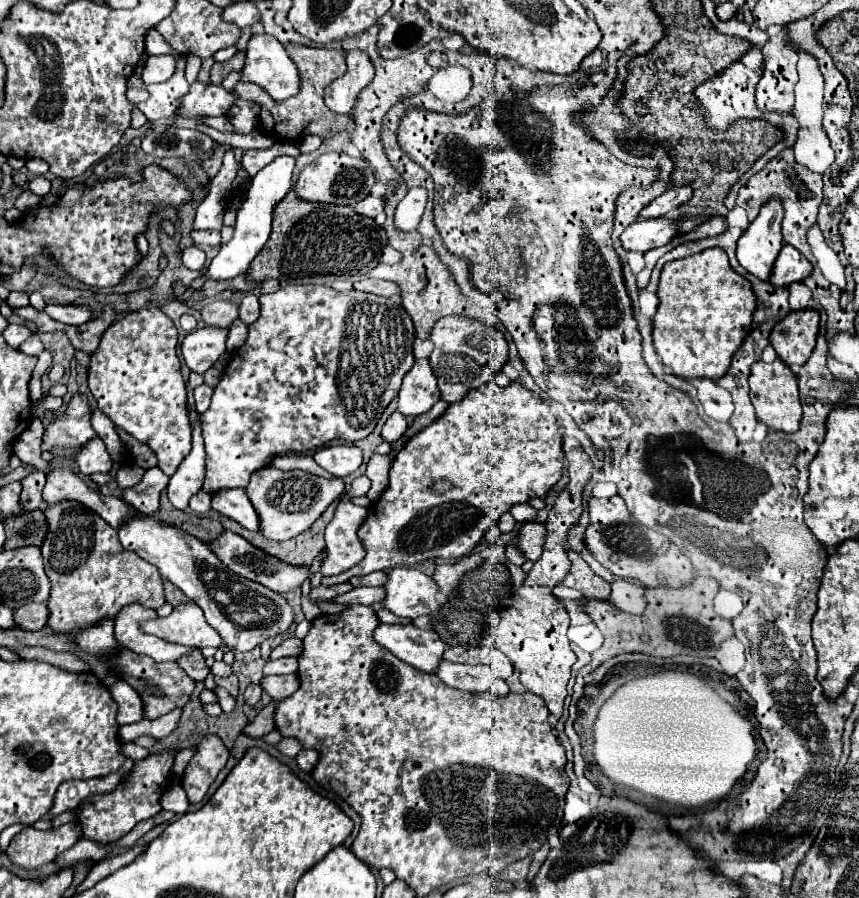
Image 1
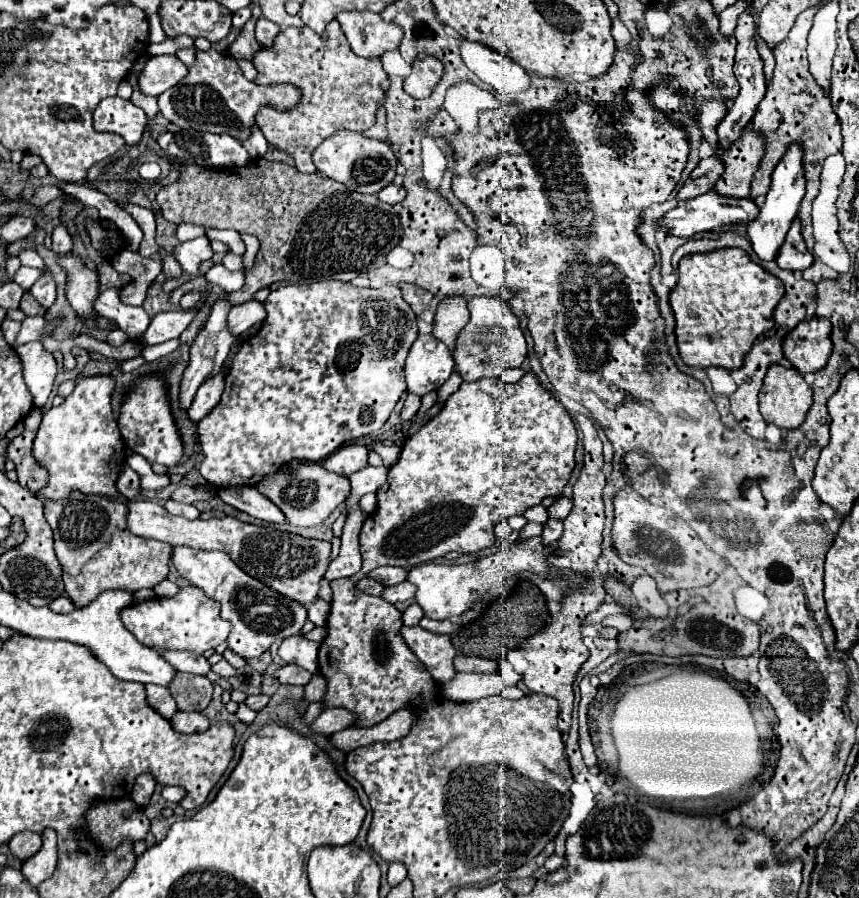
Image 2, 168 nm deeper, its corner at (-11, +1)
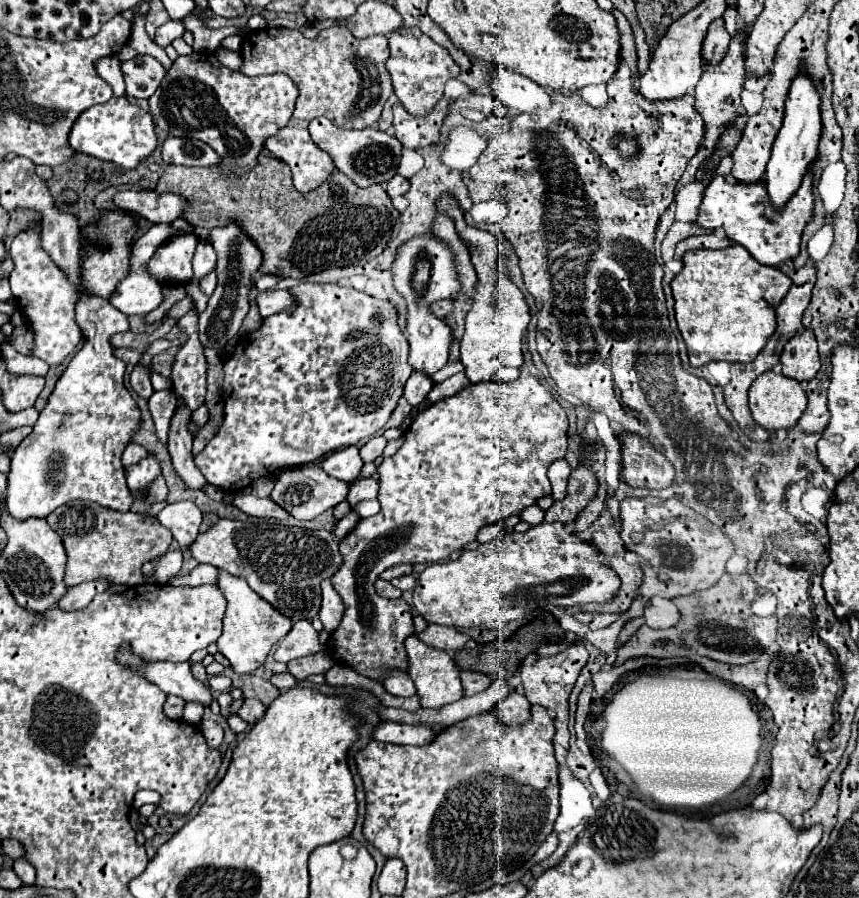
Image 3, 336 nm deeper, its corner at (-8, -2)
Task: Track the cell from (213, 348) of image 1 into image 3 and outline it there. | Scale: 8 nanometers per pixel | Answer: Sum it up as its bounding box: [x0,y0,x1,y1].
[256,289,298,317]

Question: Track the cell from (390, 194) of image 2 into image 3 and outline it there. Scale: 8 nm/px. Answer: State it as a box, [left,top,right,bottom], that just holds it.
[386,175,410,197]

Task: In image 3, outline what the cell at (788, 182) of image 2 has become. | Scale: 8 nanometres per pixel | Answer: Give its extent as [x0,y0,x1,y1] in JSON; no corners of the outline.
[766,71,822,207]

